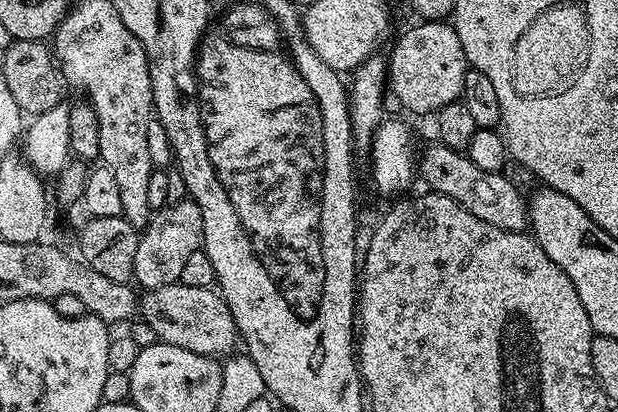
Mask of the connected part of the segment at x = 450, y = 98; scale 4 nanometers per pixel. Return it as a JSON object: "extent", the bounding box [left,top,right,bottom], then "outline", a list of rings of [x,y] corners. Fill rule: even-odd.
{"extent":[387,22,467,114],"outline":[[[417,22],[397,40],[387,60],[387,84],[409,112],[436,114],[443,106],[458,103],[465,90],[467,65],[459,34],[449,22]]]}

